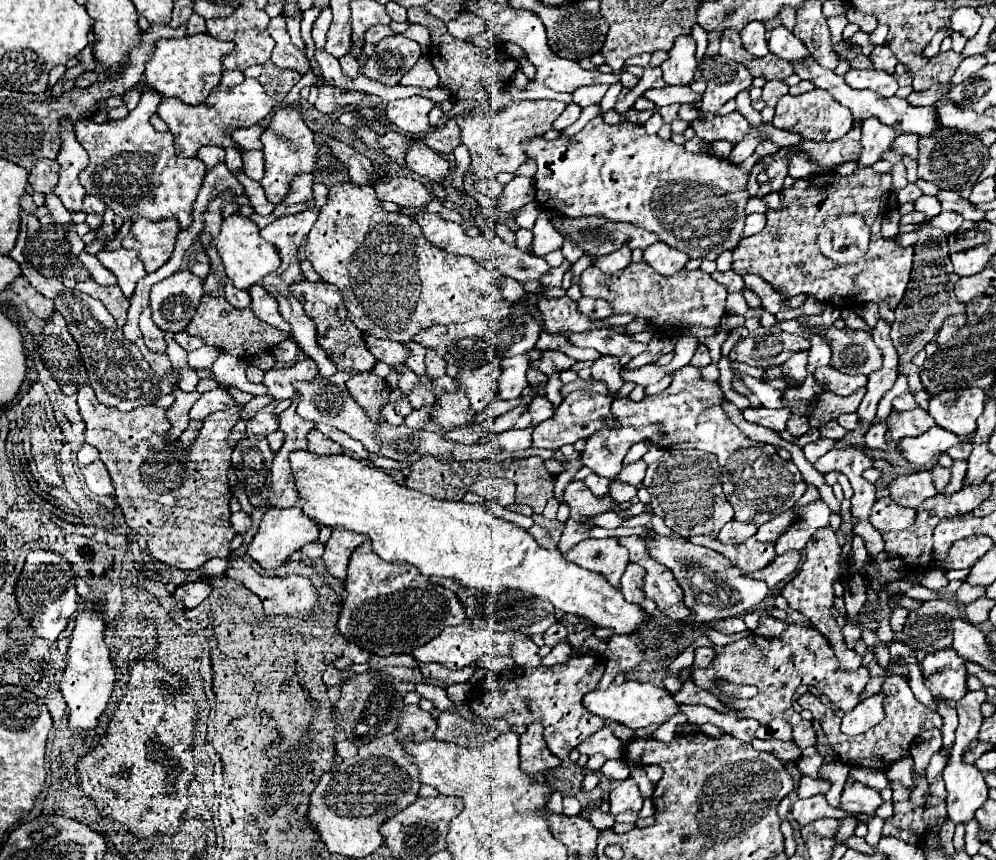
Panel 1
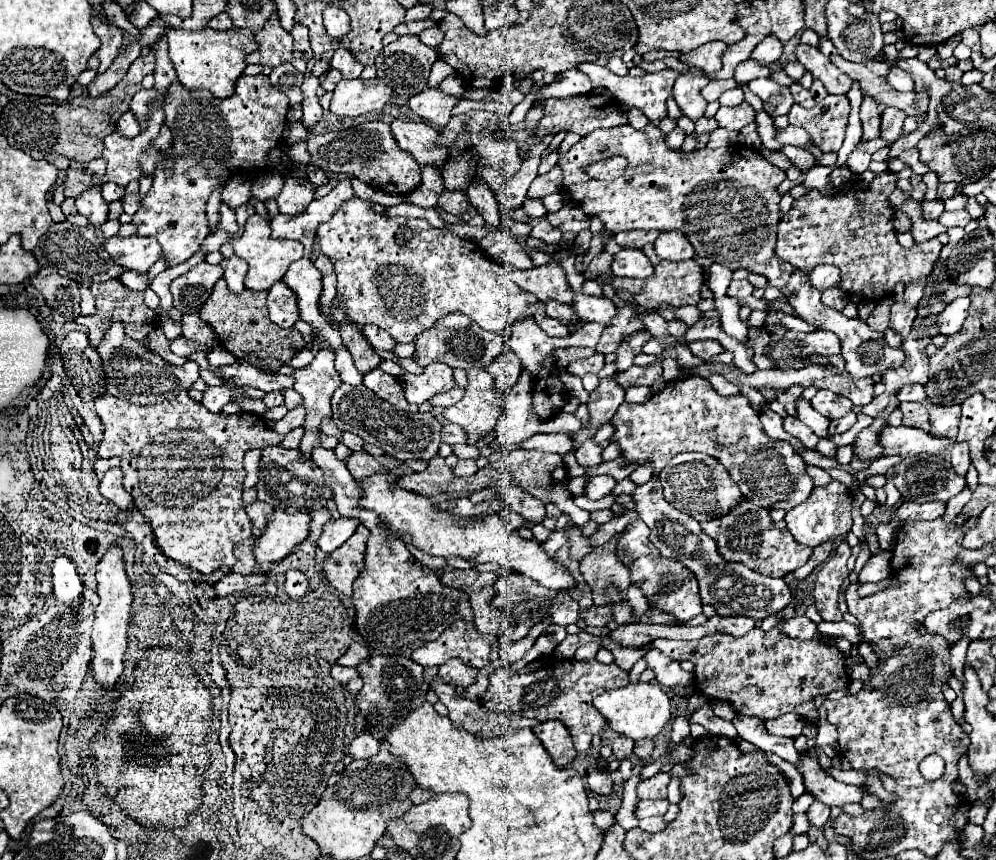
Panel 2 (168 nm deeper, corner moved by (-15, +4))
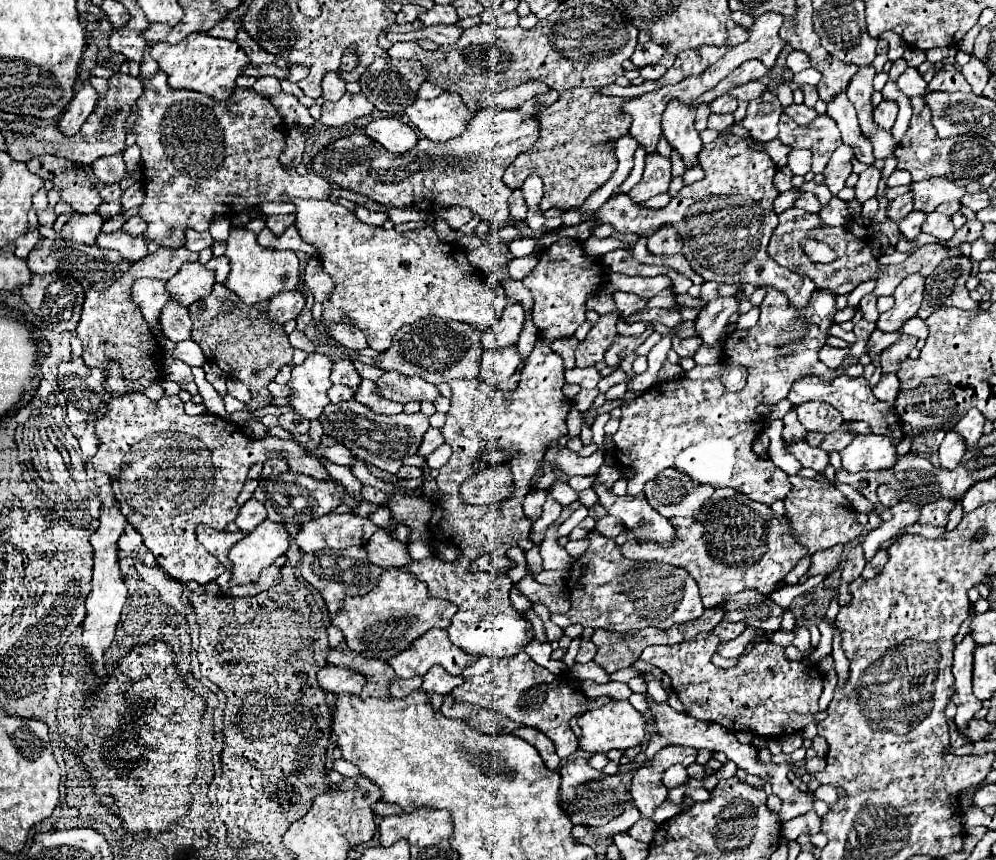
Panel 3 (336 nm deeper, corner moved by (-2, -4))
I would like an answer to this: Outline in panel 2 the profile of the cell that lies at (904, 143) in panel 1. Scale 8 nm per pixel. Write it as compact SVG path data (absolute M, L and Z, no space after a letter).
M912 148L912 150L904 150L904 154L900 154L900 160L916 174L926 174L930 168L920 160L920 152L918 148Z

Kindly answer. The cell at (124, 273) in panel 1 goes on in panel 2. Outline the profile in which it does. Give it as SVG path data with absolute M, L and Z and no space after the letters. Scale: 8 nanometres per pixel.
M108 238L104 244L106 252L114 258L116 264L128 270L136 270L138 274L146 274L148 268L160 258L162 250L154 238Z

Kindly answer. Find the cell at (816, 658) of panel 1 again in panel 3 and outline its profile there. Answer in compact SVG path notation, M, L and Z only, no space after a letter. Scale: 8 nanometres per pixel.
M705 632L673 646L649 646L643 650L641 660L657 666L673 680L673 690L677 692L683 704L683 712L691 714L697 720L717 722L725 726L727 730L751 732L763 738L783 738L783 736L801 732L809 722L813 722L813 716L819 712L817 700L823 692L823 674L815 666L805 664L805 662L793 662L785 656L785 650L781 646L775 646L769 640L761 640L757 644L747 646L747 654L739 658L735 668L723 670L711 662L711 656L715 654L717 644L719 644L719 638L715 638L715 634L711 632Z

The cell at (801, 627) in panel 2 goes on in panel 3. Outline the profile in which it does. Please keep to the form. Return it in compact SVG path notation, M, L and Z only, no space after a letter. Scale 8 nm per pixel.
M795 628L793 632L795 632L793 644L795 644L801 652L809 650L809 648L811 648L811 636L809 636L809 630L807 630L807 628Z

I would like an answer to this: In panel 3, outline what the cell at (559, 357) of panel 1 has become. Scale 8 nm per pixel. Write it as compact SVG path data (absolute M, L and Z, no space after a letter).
M589 366L589 368L573 368L565 372L565 380L569 384L579 384L581 388L595 388L597 382L601 380L601 374Z

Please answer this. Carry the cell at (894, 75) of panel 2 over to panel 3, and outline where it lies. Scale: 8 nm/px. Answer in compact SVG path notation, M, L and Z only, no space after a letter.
M907 68L899 80L897 80L897 86L899 90L905 94L905 96L921 96L925 94L927 90L927 82L921 78L921 74L917 72L917 68Z

